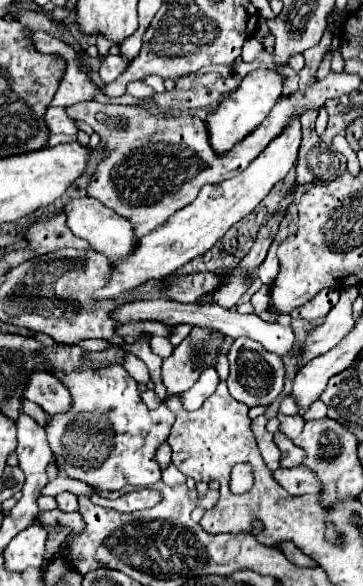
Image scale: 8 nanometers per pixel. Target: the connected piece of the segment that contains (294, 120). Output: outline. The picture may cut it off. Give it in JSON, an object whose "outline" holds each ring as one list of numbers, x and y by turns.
{"outline":[[292,116,286,128,260,152,260,156,246,170,242,170,238,176,226,182,206,184,192,204,184,206,174,216,170,216,170,220,166,220,166,224,162,224,162,228,156,228,150,236,140,238,140,246,136,248,134,256,130,256,130,260,122,264,114,264,116,270,110,284,102,288,102,292,96,292,94,296,98,298,114,296,124,290,136,288,150,278,164,278,174,270,182,268,192,258,210,250,214,242,222,238,232,224,242,220,264,200,264,196,272,190,274,184,284,180,288,170,296,164,300,142,302,142,300,116]]}

